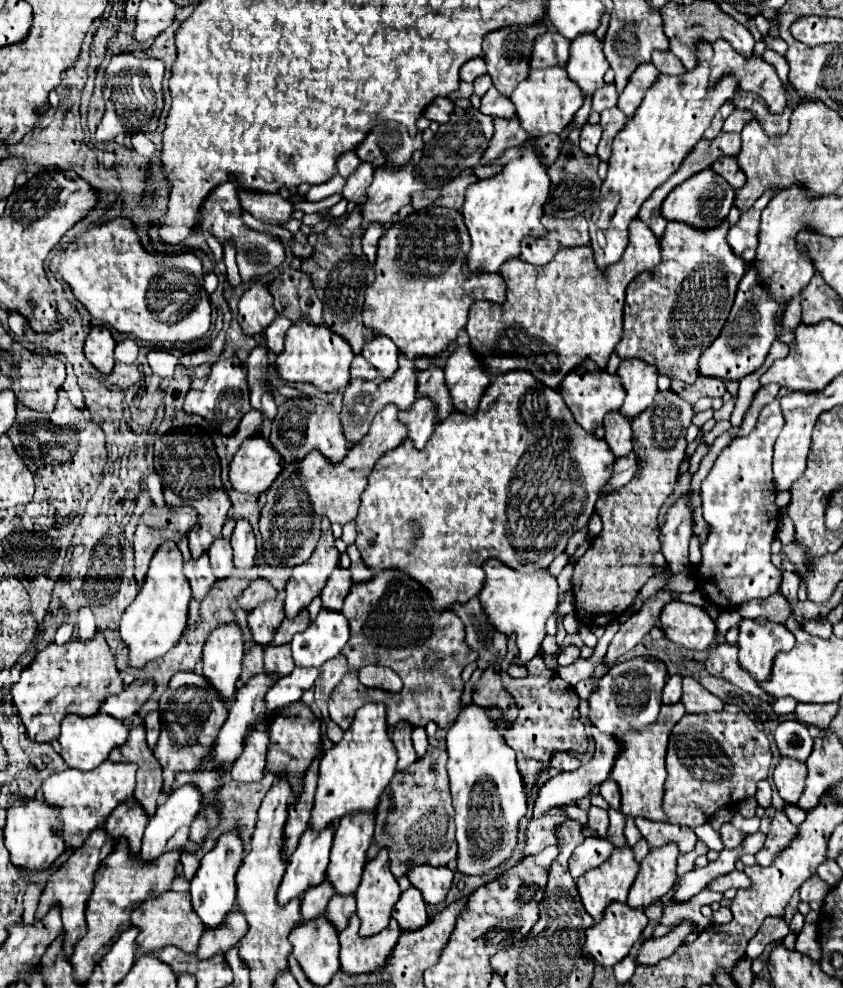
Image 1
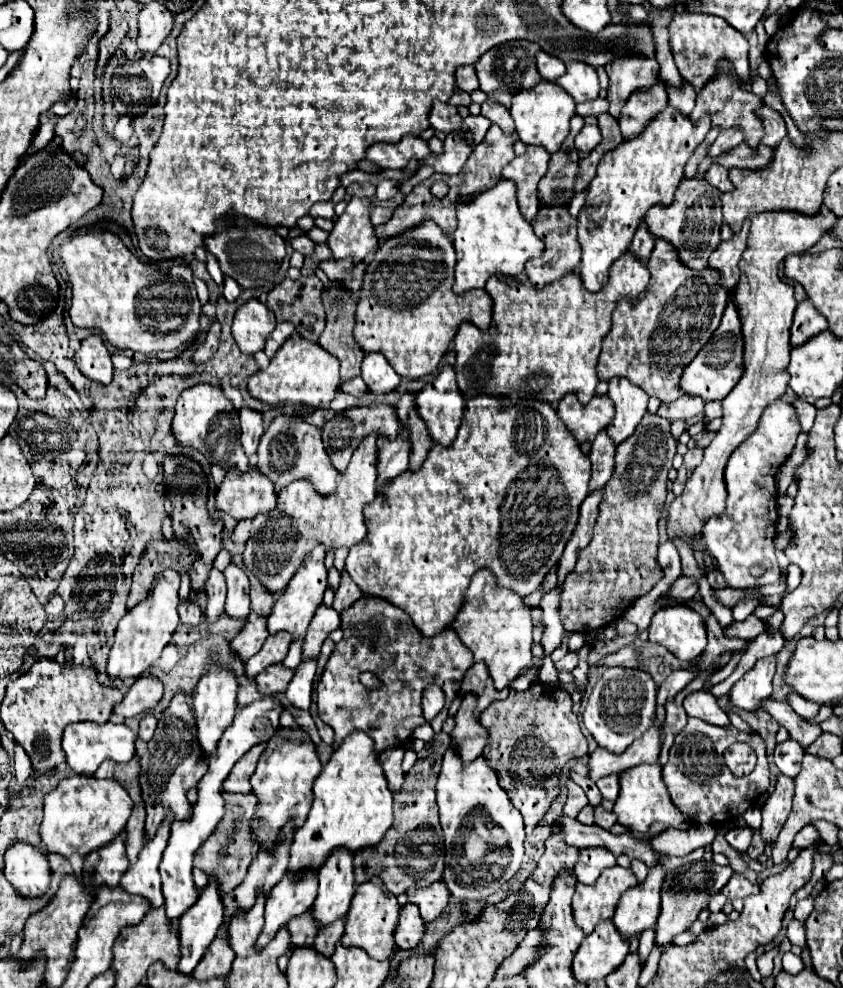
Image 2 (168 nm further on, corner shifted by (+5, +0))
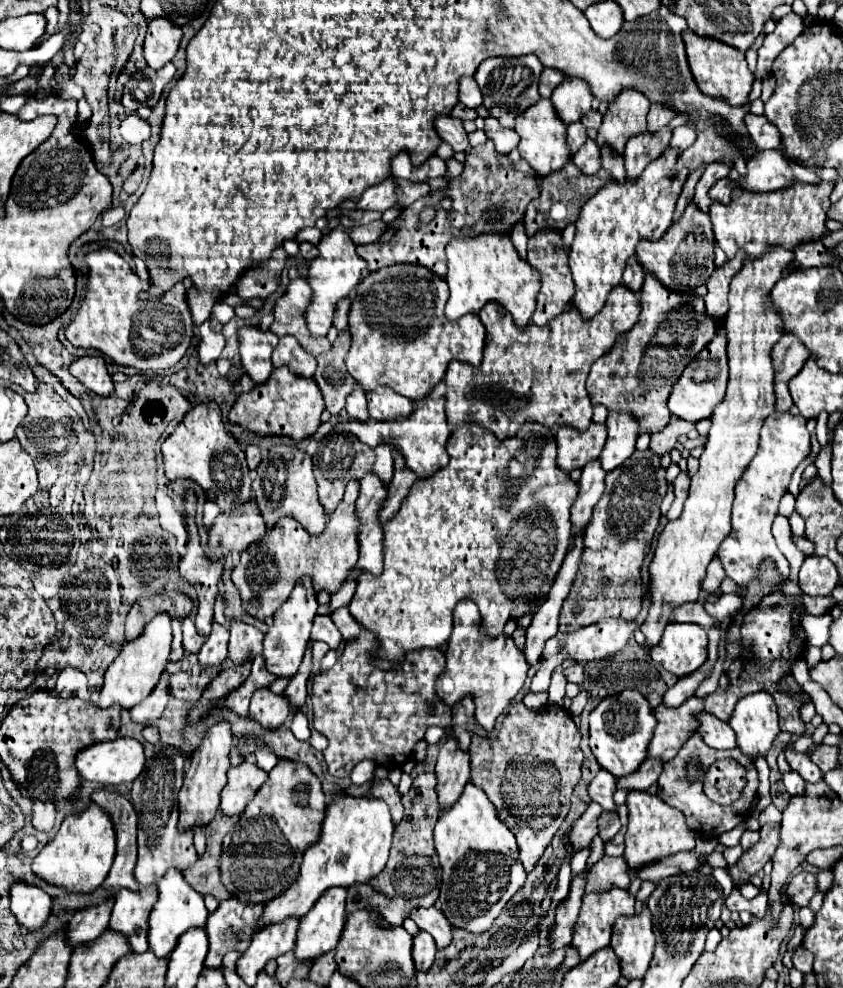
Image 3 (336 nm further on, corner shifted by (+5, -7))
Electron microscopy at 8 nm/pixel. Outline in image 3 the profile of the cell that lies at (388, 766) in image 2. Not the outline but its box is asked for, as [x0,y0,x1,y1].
[371,779,403,823]

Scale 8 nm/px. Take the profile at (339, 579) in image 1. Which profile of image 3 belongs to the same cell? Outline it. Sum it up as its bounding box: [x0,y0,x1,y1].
[285,643,311,709]

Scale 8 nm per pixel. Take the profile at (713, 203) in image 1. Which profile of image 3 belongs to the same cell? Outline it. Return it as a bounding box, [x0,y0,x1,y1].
[637,201,715,295]

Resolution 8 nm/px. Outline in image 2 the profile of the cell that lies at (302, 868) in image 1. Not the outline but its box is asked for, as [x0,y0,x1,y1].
[257,872,317,950]

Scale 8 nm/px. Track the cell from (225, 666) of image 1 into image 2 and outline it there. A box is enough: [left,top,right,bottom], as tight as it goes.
[193,666,237,758]

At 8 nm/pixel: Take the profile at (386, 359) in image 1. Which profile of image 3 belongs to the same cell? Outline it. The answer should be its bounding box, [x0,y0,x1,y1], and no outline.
[367,387,413,421]

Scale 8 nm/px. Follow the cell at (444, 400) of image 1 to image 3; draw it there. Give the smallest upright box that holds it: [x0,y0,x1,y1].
[381,449,419,523]

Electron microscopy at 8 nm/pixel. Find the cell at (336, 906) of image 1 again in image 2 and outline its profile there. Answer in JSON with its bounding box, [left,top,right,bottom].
[315,920,345,958]

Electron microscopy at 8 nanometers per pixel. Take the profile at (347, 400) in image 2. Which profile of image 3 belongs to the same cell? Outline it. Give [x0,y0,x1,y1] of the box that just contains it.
[337,397,451,477]

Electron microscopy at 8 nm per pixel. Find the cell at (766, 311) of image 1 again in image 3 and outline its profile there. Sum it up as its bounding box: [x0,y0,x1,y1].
[669,327,729,423]

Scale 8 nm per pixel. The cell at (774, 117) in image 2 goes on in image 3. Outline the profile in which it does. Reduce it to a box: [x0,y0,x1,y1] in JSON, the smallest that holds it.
[744,113,781,149]

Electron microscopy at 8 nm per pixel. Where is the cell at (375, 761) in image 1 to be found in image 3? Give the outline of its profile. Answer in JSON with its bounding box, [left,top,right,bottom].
[259,791,393,925]

